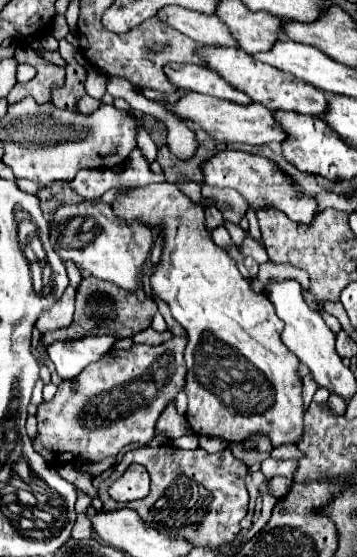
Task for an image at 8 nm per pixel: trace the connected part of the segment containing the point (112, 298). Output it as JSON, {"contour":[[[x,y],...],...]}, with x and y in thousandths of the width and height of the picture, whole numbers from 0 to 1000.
{"contour":[[[238,496],[216,517],[210,531],[210,567],[204,578],[188,589],[143,592],[120,603],[120,618],[137,621],[160,610],[188,610],[188,607],[227,607],[244,600],[261,603],[289,603],[311,600],[328,610],[339,607],[367,607],[384,596],[406,592],[423,585],[423,575],[440,560],[440,546],[401,524],[401,517],[384,517],[378,524],[350,524],[345,517],[311,510],[311,506],[283,506],[261,496]]]}

